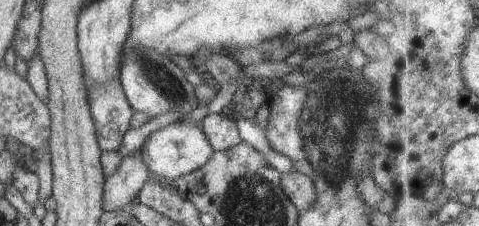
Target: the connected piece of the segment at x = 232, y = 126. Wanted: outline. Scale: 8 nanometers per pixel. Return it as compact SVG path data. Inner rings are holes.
M209 114L203 119L201 128L215 151L227 151L242 142L237 124L229 117Z

